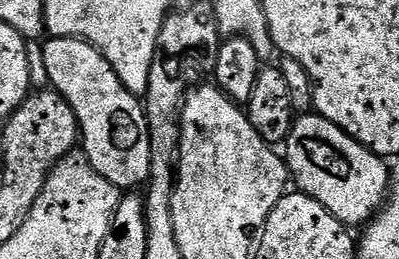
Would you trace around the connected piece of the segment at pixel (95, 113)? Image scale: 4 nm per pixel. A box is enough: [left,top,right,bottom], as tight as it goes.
[42,36,151,190]

